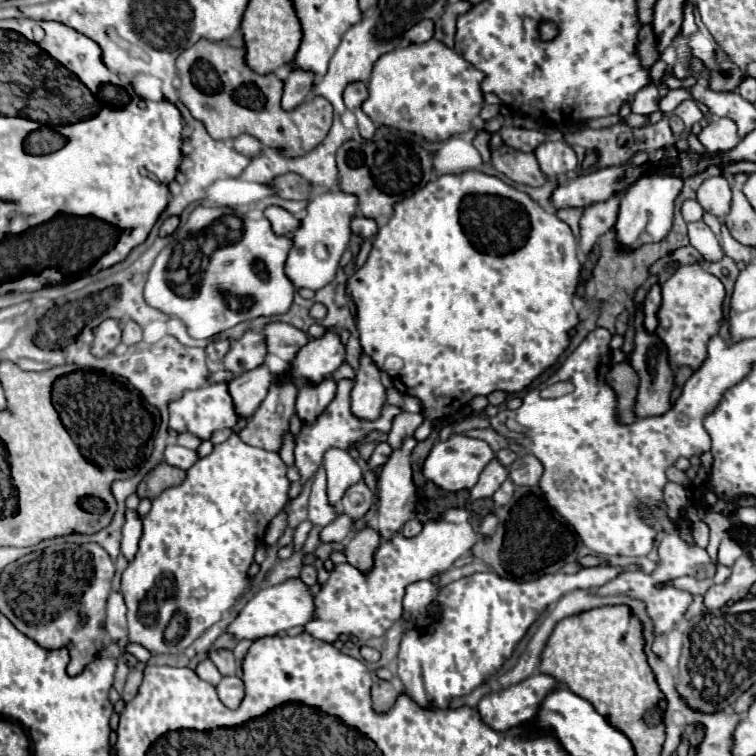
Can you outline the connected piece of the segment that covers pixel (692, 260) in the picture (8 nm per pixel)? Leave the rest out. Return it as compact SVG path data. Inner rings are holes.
M684 246L684 248L678 248L676 252L672 252L672 258L678 260L680 264L696 264L696 262L704 262L704 258L696 252L696 248L692 246Z

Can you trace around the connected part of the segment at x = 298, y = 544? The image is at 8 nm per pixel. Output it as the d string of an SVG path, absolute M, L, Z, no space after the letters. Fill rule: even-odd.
M304 520L298 528L296 528L296 534L294 534L294 550L300 550L306 542L306 536L308 532L312 530L312 524L308 524L308 520Z

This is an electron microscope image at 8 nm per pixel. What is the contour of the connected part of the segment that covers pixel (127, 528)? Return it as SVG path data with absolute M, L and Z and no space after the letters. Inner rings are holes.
M126 510L126 520L122 526L122 554L126 560L134 560L138 552L138 542L142 536L142 518L136 510Z

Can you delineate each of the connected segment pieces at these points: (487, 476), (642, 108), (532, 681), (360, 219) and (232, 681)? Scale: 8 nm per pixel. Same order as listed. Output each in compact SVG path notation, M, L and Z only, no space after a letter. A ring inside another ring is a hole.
M492 458L488 462L488 466L482 470L480 474L480 480L476 482L476 486L470 490L472 494L472 500L478 500L478 498L484 498L484 496L492 496L500 486L502 482L508 478L508 468L504 468L500 464L500 460Z
M654 82L646 84L632 100L632 112L638 114L652 114L654 110L658 110L658 88Z
M530 676L528 680L522 680L520 684L514 684L500 694L492 692L484 696L476 710L484 724L504 734L510 728L530 720L552 688L556 688L556 680L552 676Z
M354 216L352 218L352 222L350 222L350 228L352 228L352 232L354 234L358 234L358 236L362 236L362 238L370 238L370 236L374 236L376 234L376 230L378 230L378 224L372 220L372 218L364 218L364 216Z
M224 676L222 682L216 686L216 692L224 706L238 708L244 698L244 682L238 676Z

